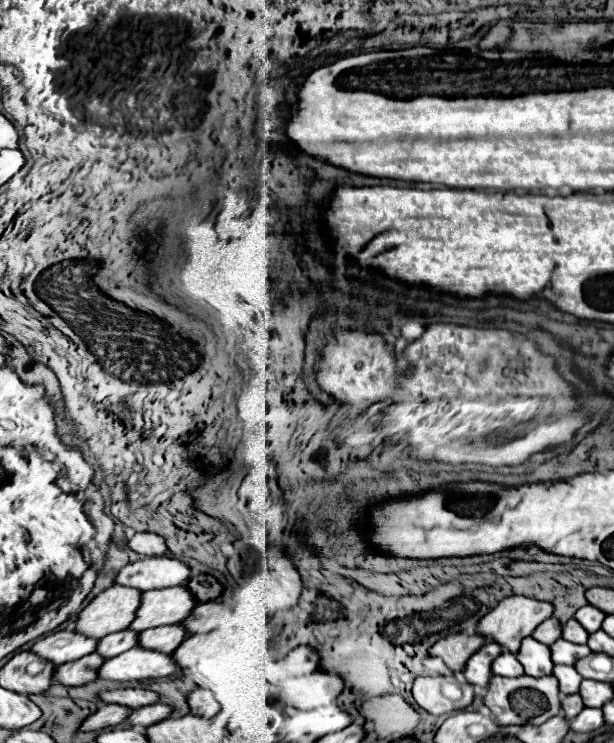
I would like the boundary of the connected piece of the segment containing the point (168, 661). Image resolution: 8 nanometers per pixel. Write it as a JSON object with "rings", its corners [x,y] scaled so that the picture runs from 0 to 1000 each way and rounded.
{"rings":[[[218,871],[212,876],[202,876],[199,882],[173,887],[163,898],[163,911],[176,917],[202,919],[202,917],[277,911],[287,903],[290,903],[290,895],[280,887],[280,882]]]}

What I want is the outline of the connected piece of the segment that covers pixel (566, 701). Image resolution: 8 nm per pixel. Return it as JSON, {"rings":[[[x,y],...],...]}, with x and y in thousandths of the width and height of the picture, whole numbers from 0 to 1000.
{"rings":[[[941,933],[915,938],[915,957],[919,957],[919,965],[925,970],[932,970],[948,954],[951,954],[951,946],[948,946],[948,938]]]}

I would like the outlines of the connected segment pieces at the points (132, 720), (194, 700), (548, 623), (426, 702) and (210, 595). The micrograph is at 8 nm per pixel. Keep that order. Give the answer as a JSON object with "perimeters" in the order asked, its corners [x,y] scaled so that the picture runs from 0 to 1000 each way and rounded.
{"perimeters":[[[[251,946],[251,949],[228,952],[228,954],[215,957],[212,965],[208,965],[208,973],[218,976],[218,978],[221,978],[221,976],[228,976],[228,978],[244,978],[244,976],[251,976],[251,973],[277,965],[277,960],[280,960],[280,954],[277,954],[274,949],[267,949],[267,946]]],[[[336,927],[313,930],[309,938],[306,938],[306,949],[309,949],[309,960],[326,962],[326,965],[349,965],[358,954],[349,935]]],[[[902,830],[883,836],[883,838],[870,847],[870,852],[866,852],[866,857],[873,857],[873,860],[876,860],[879,865],[886,865],[886,868],[899,868],[906,860],[912,860],[912,855],[915,855],[915,841],[912,841],[912,836],[902,833]]],[[[739,908],[681,911],[671,927],[674,943],[704,962],[726,962],[769,949],[772,927],[765,919],[746,919]]],[[[319,774],[319,777],[309,777],[306,785],[303,785],[303,790],[306,790],[306,795],[316,801],[316,806],[322,812],[349,809],[362,798],[362,787],[345,774]]]]}

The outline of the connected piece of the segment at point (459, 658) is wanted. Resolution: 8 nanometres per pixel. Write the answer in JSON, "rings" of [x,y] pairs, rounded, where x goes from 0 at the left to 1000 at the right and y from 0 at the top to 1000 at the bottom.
{"rings":[[[743,852],[743,855],[730,855],[717,863],[710,863],[700,871],[700,882],[717,884],[733,903],[746,906],[746,903],[756,900],[756,892],[762,890],[762,884],[772,876],[779,876],[785,868],[788,868],[788,860],[775,852],[772,855]]]}

